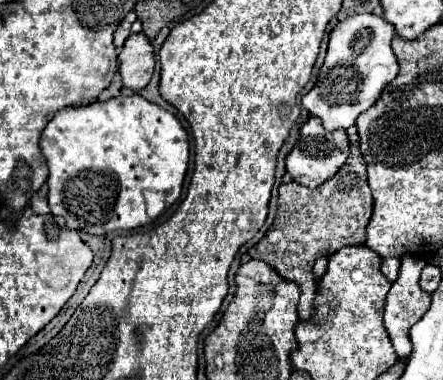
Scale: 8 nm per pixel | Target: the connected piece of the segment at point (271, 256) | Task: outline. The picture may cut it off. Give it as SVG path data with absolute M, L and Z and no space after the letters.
M351 144L347 162L319 188L311 190L297 182L279 186L279 210L273 226L267 234L249 250L251 258L271 264L283 278L301 286L301 300L297 306L299 318L309 320L313 316L313 300L317 284L313 280L313 264L321 256L331 256L343 246L363 244L365 226L373 212L373 198L367 186L367 166L357 144Z

